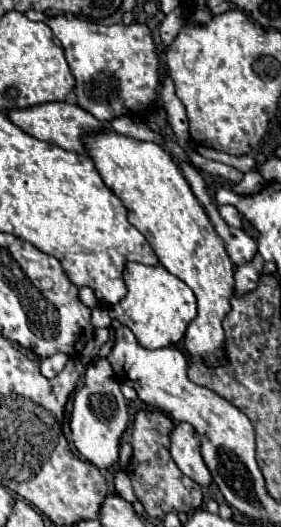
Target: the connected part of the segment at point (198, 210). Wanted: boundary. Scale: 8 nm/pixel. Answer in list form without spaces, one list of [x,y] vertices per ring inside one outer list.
[[[109,129],[85,137],[85,147],[87,147],[89,157],[93,159],[95,167],[99,169],[99,175],[105,181],[105,185],[123,201],[123,205],[129,213],[127,215],[129,223],[135,225],[151,243],[155,255],[159,257],[159,263],[169,273],[173,273],[175,277],[179,277],[193,289],[193,293],[197,297],[197,317],[189,323],[189,327],[185,331],[187,351],[191,355],[201,355],[207,365],[213,365],[213,367],[219,365],[221,355],[223,355],[223,341],[225,341],[221,321],[229,313],[229,309],[231,309],[229,299],[233,297],[233,263],[223,247],[223,239],[219,239],[215,227],[211,225],[203,207],[195,199],[189,183],[185,181],[181,169],[177,167],[177,163],[171,159],[171,155],[163,147],[159,147],[155,143],[131,139],[131,137],[119,135]]]

